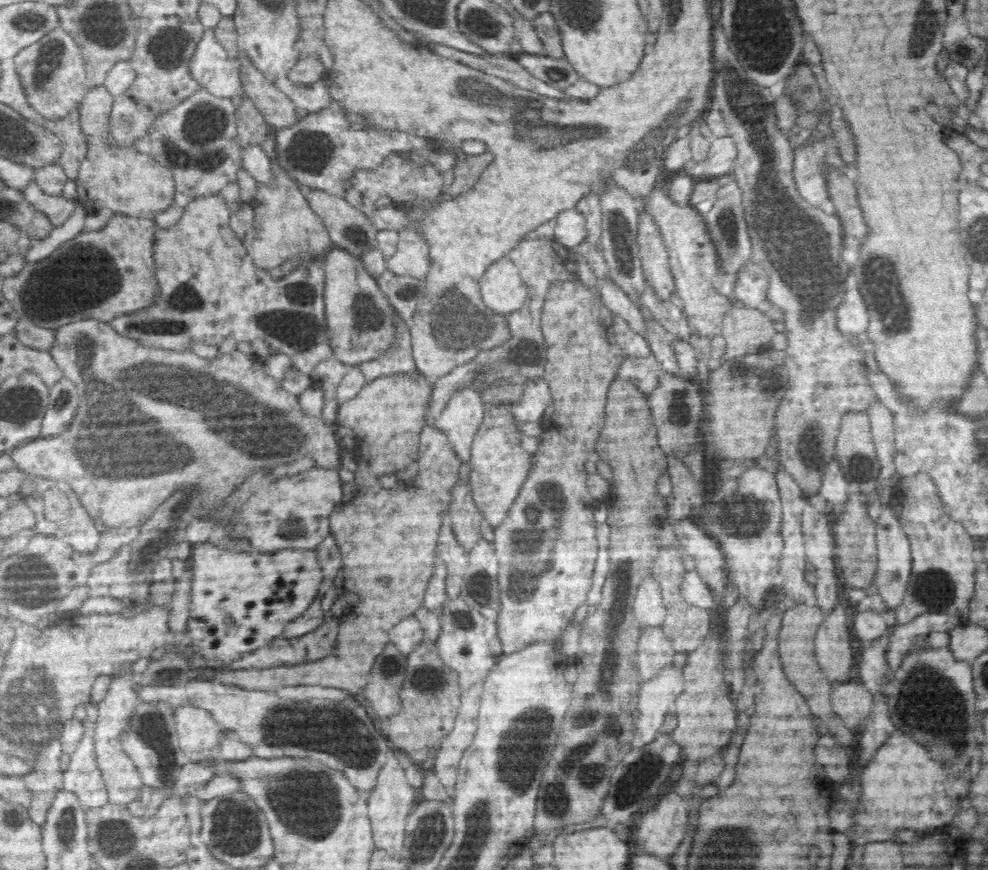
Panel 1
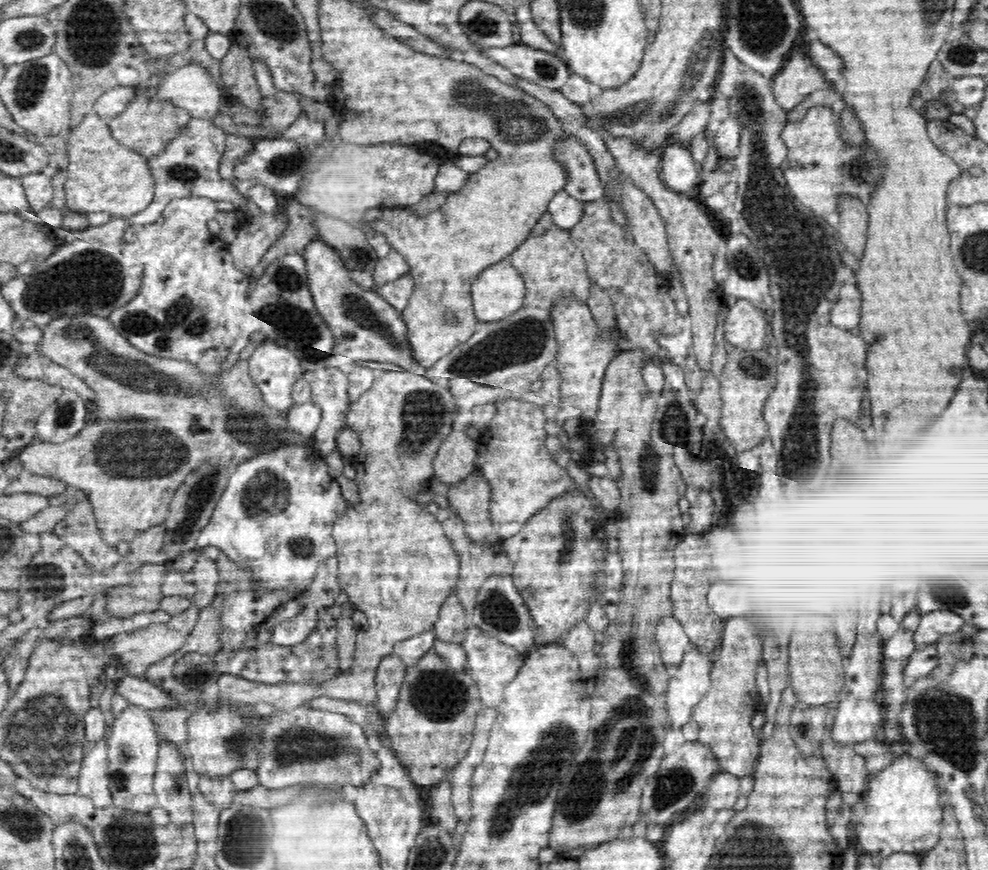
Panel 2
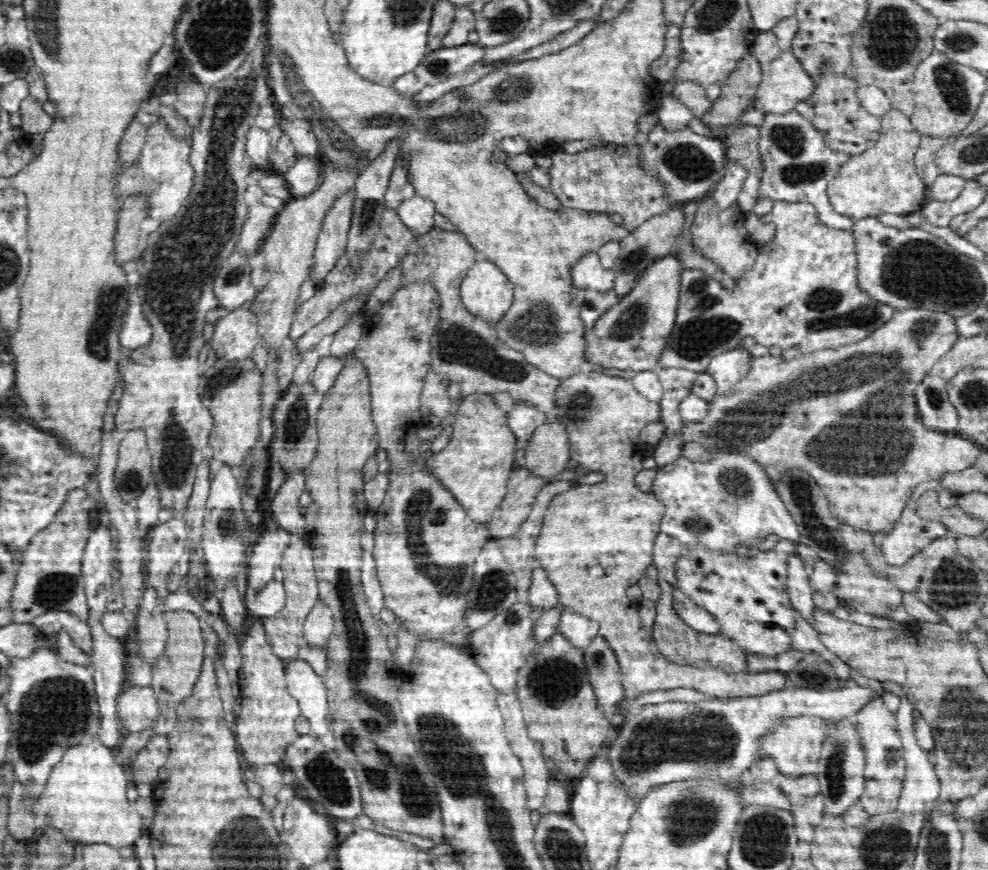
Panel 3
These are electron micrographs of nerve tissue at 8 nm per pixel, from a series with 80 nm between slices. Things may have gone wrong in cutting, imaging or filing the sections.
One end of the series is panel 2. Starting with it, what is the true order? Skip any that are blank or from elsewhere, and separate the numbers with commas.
2, 3, 1

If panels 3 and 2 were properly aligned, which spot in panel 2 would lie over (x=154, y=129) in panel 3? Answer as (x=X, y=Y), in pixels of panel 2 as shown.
(x=822, y=120)

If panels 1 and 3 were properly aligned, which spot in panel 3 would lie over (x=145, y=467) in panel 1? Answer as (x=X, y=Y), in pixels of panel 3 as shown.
(x=844, y=461)

